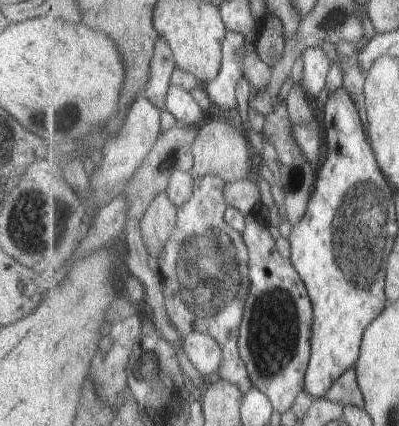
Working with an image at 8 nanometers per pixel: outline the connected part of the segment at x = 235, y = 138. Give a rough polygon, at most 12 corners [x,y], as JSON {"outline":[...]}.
{"outline":[[224,118],[208,119],[193,151],[196,178],[250,176],[250,139]]}

